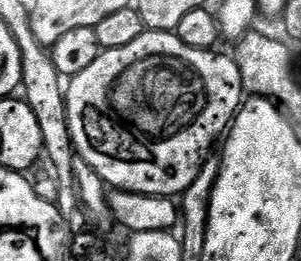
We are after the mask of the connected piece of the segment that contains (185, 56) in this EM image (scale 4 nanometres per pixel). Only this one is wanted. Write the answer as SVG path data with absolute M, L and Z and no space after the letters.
M147 30L133 44L128 44L125 48L113 48L104 50L93 60L90 68L85 68L85 72L77 72L77 76L69 79L65 86L68 128L74 146L74 153L101 176L101 180L107 183L108 187L137 192L138 194L148 194L149 196L165 196L166 198L175 198L193 184L197 172L201 172L201 164L206 158L212 157L211 150L226 135L231 122L235 118L239 107L245 101L245 91L241 72L237 68L234 57L230 53L219 54L215 50L202 50L201 48L189 48L189 44L181 44L181 40L174 34L165 30Z

